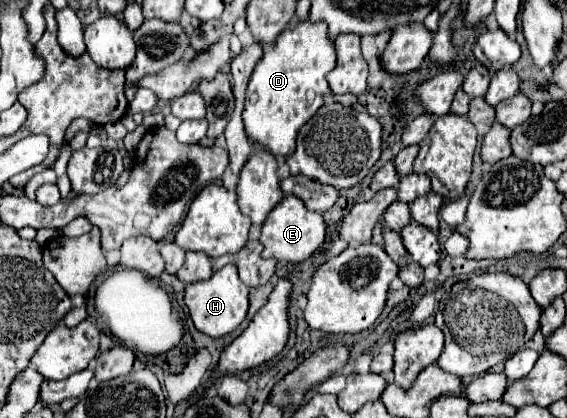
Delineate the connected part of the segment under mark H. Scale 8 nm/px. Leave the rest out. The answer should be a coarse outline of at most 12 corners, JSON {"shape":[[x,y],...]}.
{"shape":[[236,264],[188,284],[190,318],[212,338],[246,318]]}

